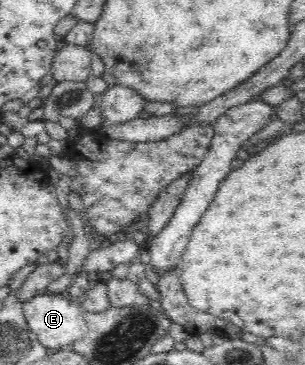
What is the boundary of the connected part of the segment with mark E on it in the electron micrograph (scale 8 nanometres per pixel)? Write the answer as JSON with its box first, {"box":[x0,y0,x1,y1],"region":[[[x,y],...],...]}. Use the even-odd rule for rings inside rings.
{"box":[22,292,88,349],"region":[[[39,292],[22,304],[22,311],[28,327],[47,348],[68,349],[72,342],[83,338],[88,331],[81,305],[65,298],[62,292]]]}

